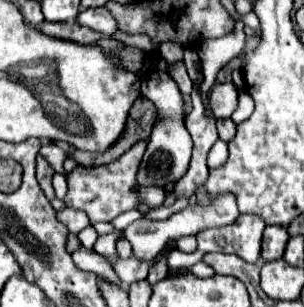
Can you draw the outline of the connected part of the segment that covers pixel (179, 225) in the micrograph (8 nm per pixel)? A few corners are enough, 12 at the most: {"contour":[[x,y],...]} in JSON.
{"contour":[[232,195],[186,207],[166,221],[140,219],[122,235],[152,259],[168,241],[238,219]]}

